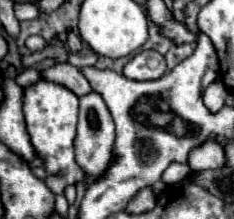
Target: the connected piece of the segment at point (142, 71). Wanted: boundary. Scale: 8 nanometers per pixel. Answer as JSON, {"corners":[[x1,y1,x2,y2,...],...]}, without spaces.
{"corners":[[142,51,124,67,124,75,136,81,160,79,166,73,166,61,158,51]]}

